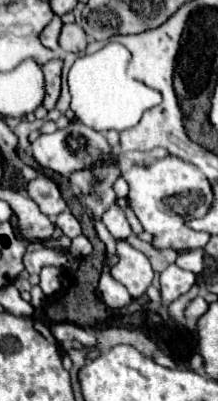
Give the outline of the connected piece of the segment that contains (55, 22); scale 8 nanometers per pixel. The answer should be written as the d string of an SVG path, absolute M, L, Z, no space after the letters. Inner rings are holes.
M54 17L54 19L42 29L40 39L42 39L42 45L44 45L44 47L48 47L48 49L52 49L52 51L60 51L60 47L58 47L58 33L60 33L60 27L62 27L60 17Z

